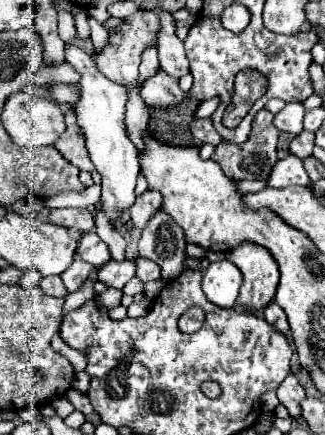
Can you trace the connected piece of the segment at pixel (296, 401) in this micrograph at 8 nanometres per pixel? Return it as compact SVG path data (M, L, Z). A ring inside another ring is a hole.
M288 374L286 380L278 386L276 390L280 404L284 404L290 412L292 418L302 418L302 408L300 402L306 398L306 390L300 386L298 378L294 374Z

